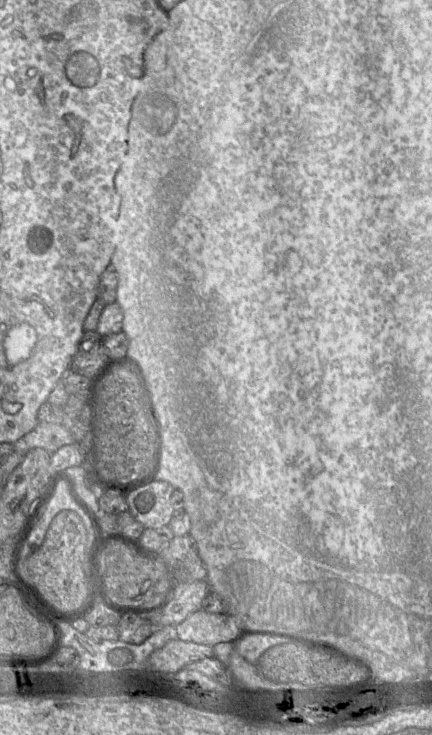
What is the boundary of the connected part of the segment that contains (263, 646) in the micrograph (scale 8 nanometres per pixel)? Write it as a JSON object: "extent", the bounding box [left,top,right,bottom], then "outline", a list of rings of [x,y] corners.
{"extent":[234,633,292,665],"outline":[[[242,633],[234,643],[237,651],[249,663],[256,665],[260,657],[278,643],[284,643],[292,637],[278,634]]]}

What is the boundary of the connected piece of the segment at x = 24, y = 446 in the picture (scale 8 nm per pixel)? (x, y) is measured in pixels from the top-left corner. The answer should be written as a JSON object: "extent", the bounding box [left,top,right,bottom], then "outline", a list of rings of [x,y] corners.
{"extent":[13,422,75,455],"outline":[[[39,422],[36,427],[13,444],[20,455],[26,455],[34,448],[42,448],[53,454],[65,445],[75,443],[74,438],[62,424]]]}

